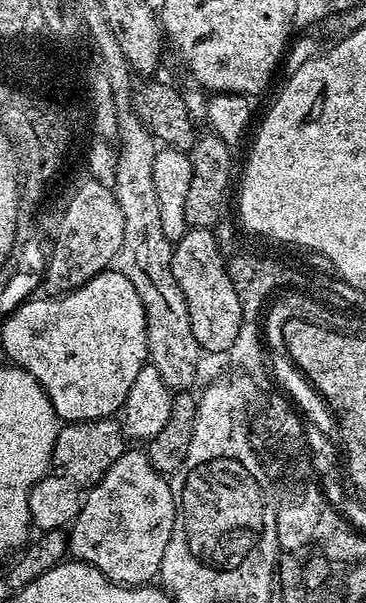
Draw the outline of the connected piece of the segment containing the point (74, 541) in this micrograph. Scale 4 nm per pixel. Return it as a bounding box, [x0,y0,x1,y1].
[68,449,175,586]

